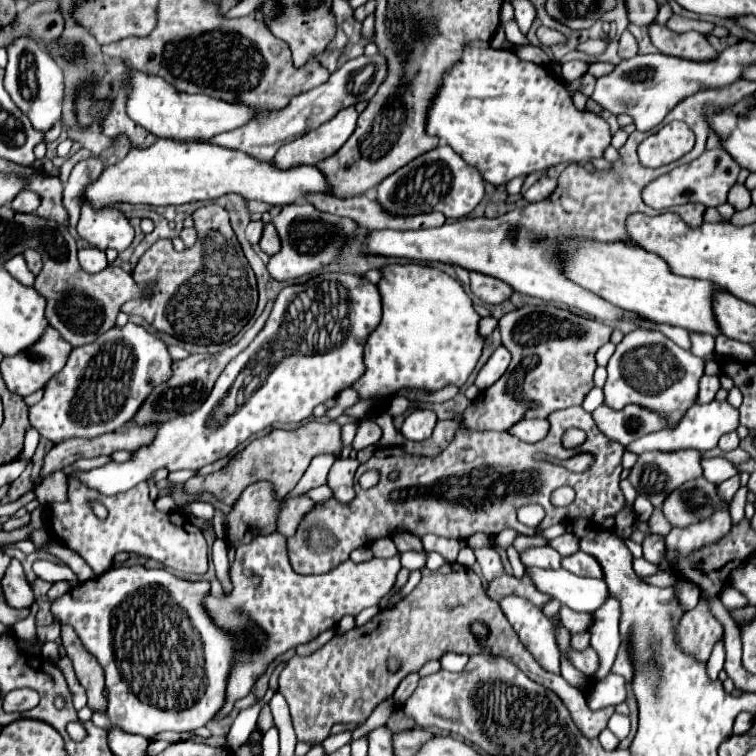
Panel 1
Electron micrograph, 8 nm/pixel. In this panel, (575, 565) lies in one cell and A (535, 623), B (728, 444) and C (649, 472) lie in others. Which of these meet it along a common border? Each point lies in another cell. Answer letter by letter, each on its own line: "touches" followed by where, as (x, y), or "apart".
A: apart
B: apart
C: apart

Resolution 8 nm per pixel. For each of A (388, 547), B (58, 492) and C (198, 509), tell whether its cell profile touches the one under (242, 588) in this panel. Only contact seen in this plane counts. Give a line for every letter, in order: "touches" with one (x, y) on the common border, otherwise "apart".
A: touches (386, 557)
B: apart
C: apart

